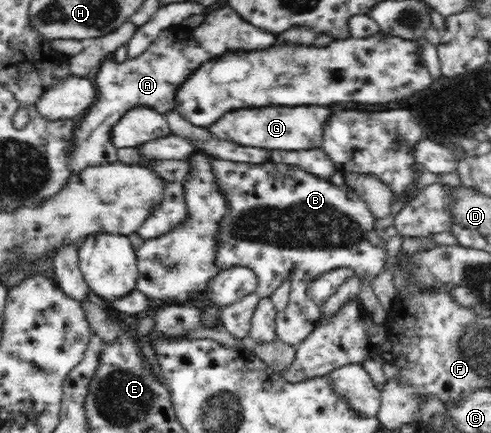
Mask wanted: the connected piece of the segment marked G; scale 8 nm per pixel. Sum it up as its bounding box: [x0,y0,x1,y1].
[208,106,331,150]

